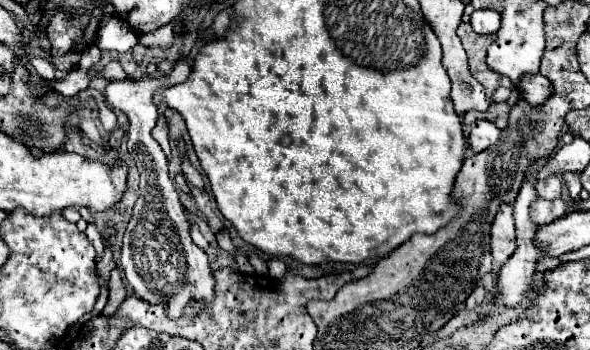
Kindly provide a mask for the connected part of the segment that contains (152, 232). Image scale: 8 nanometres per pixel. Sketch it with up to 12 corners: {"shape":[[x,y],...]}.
{"shape":[[148,72],[108,80],[106,101],[130,120],[140,198],[124,232],[134,294],[182,318],[208,308],[214,272],[190,238]]}

